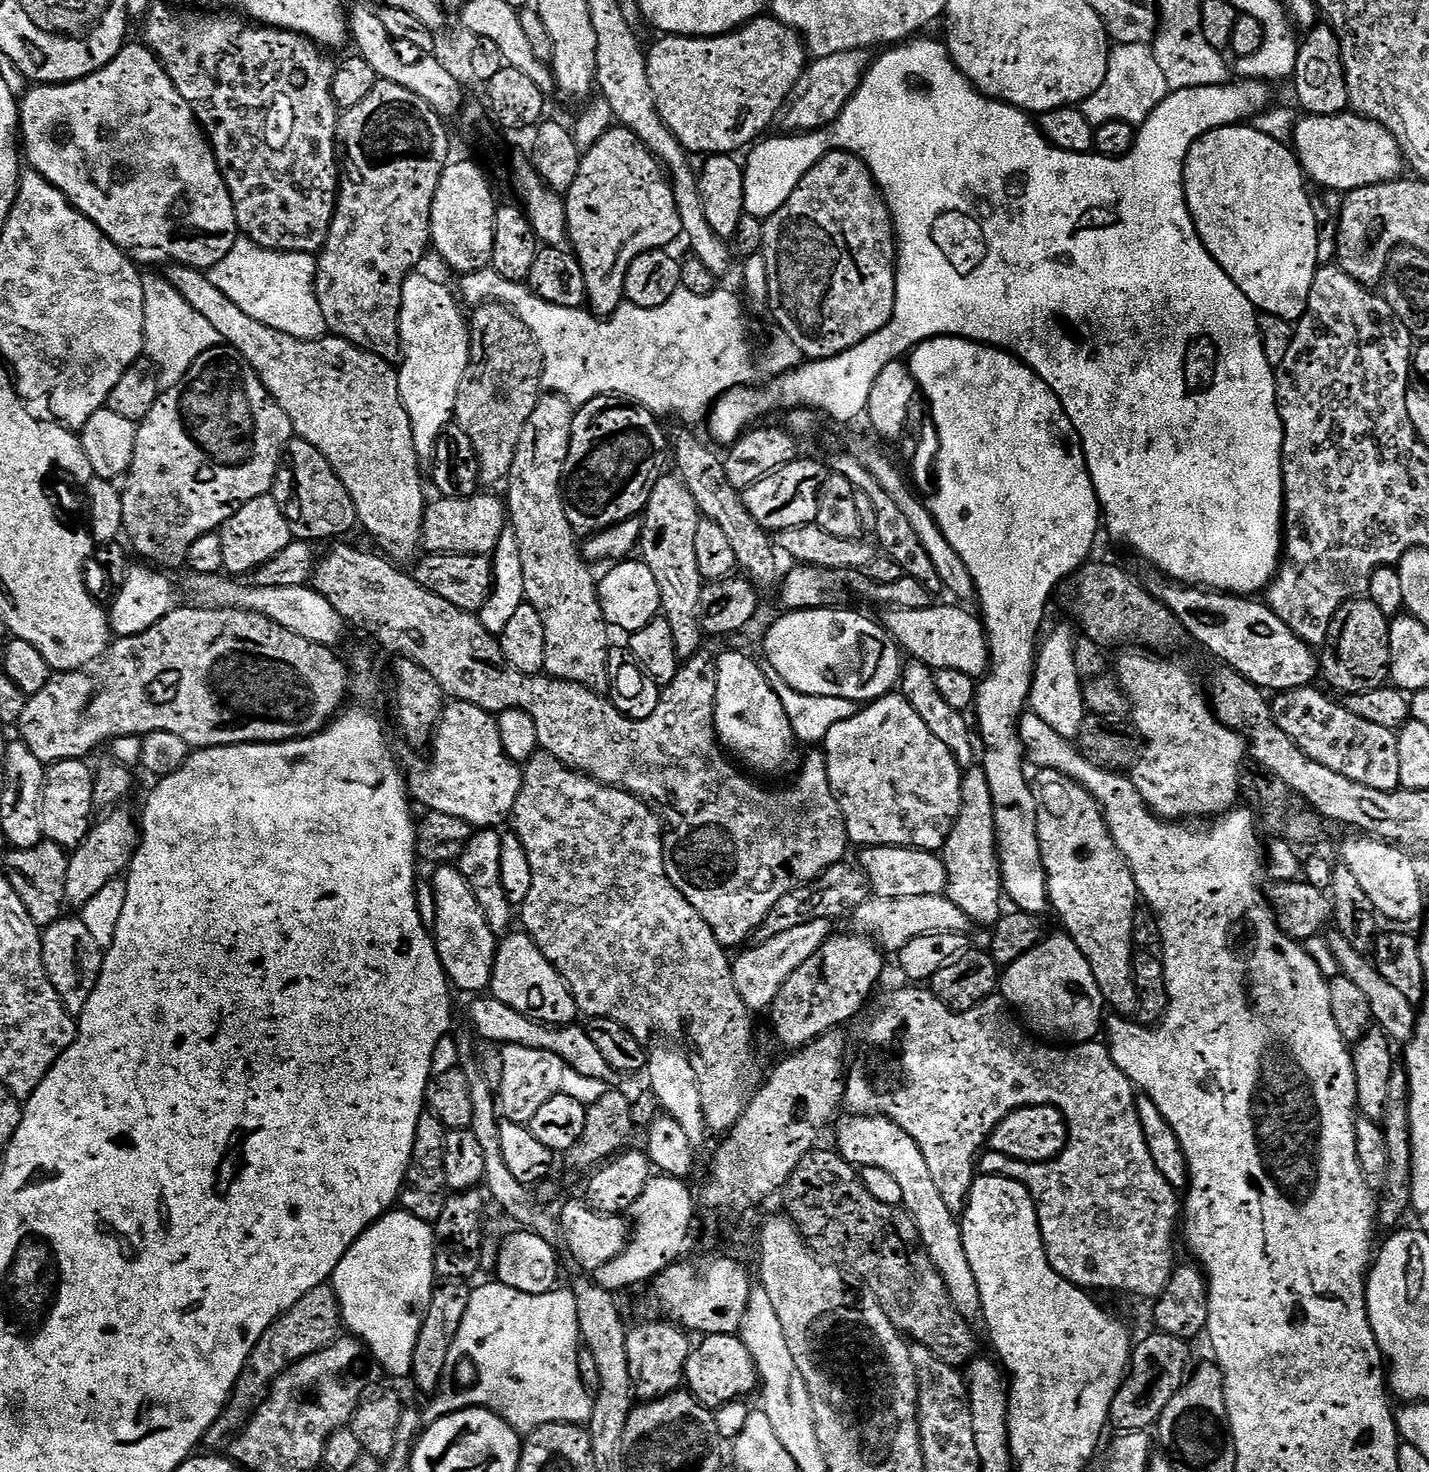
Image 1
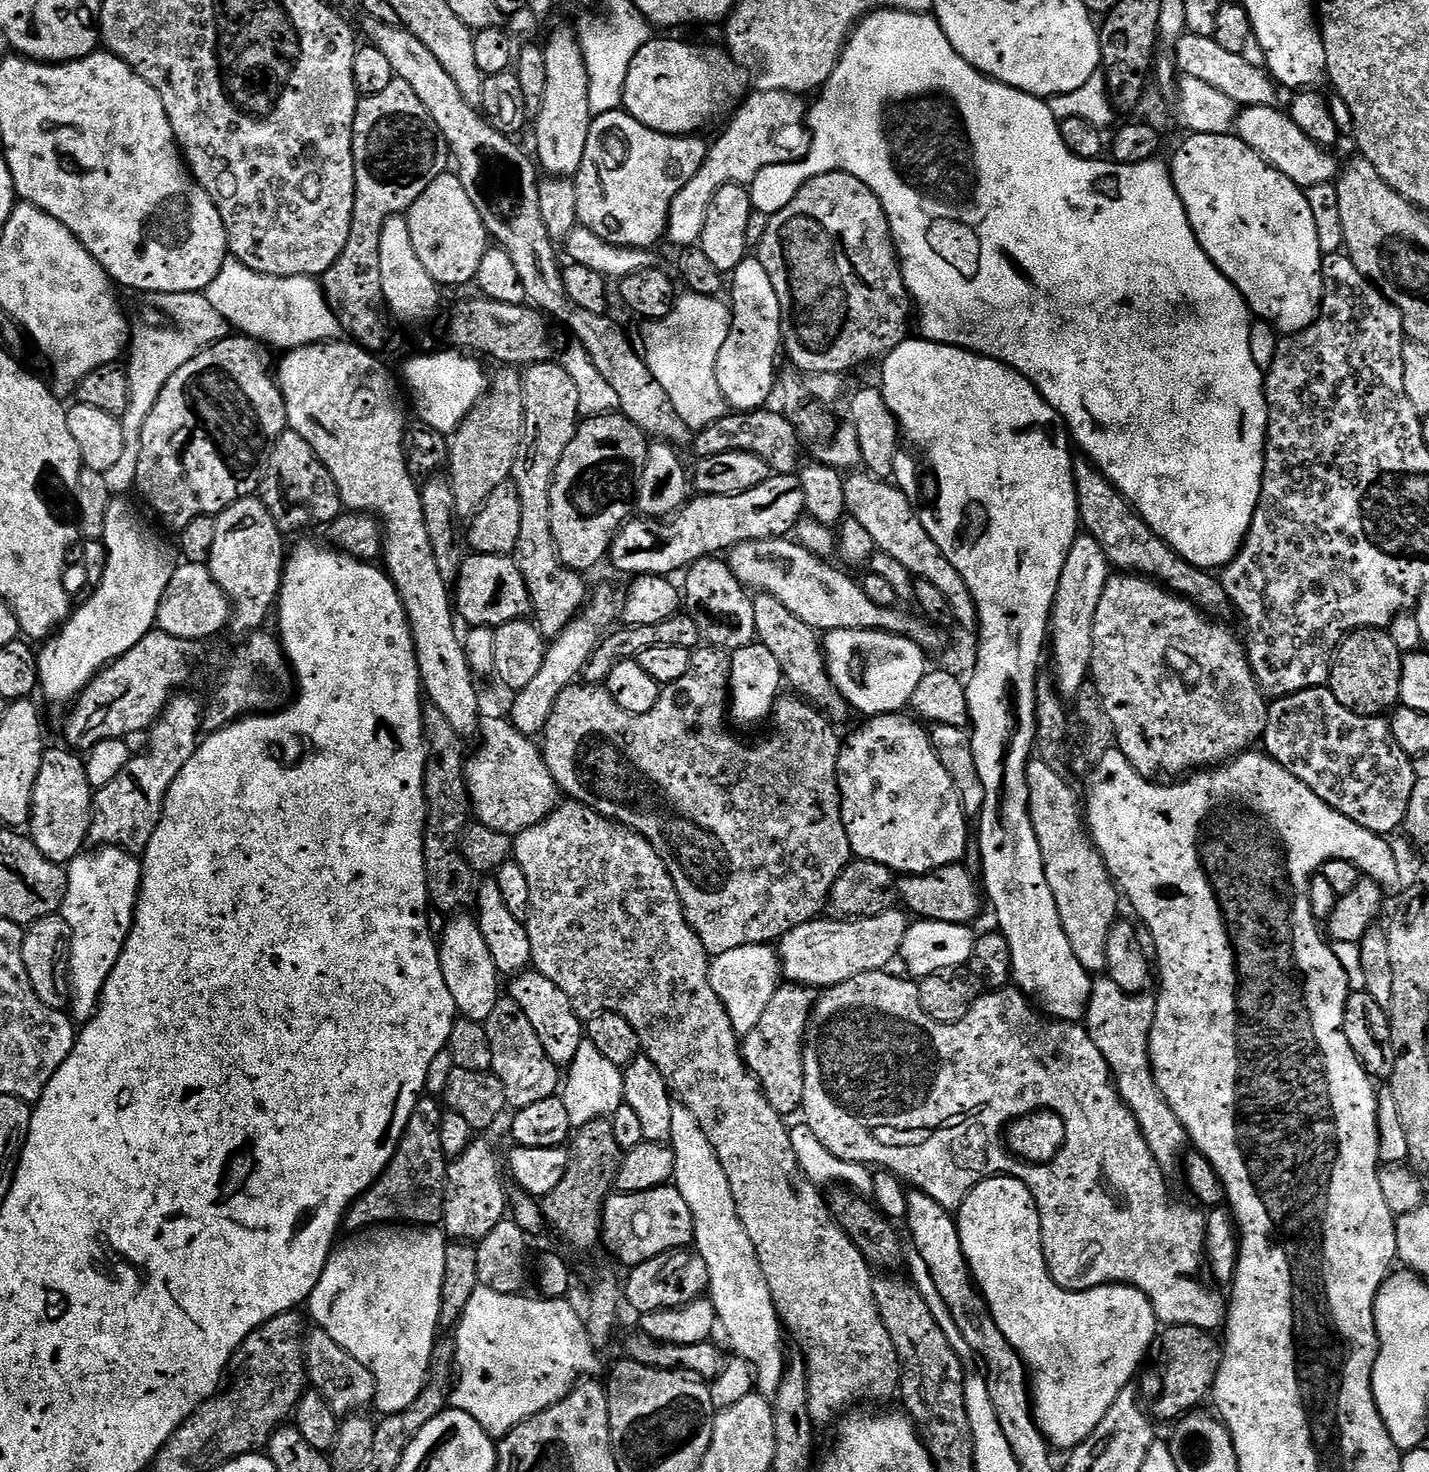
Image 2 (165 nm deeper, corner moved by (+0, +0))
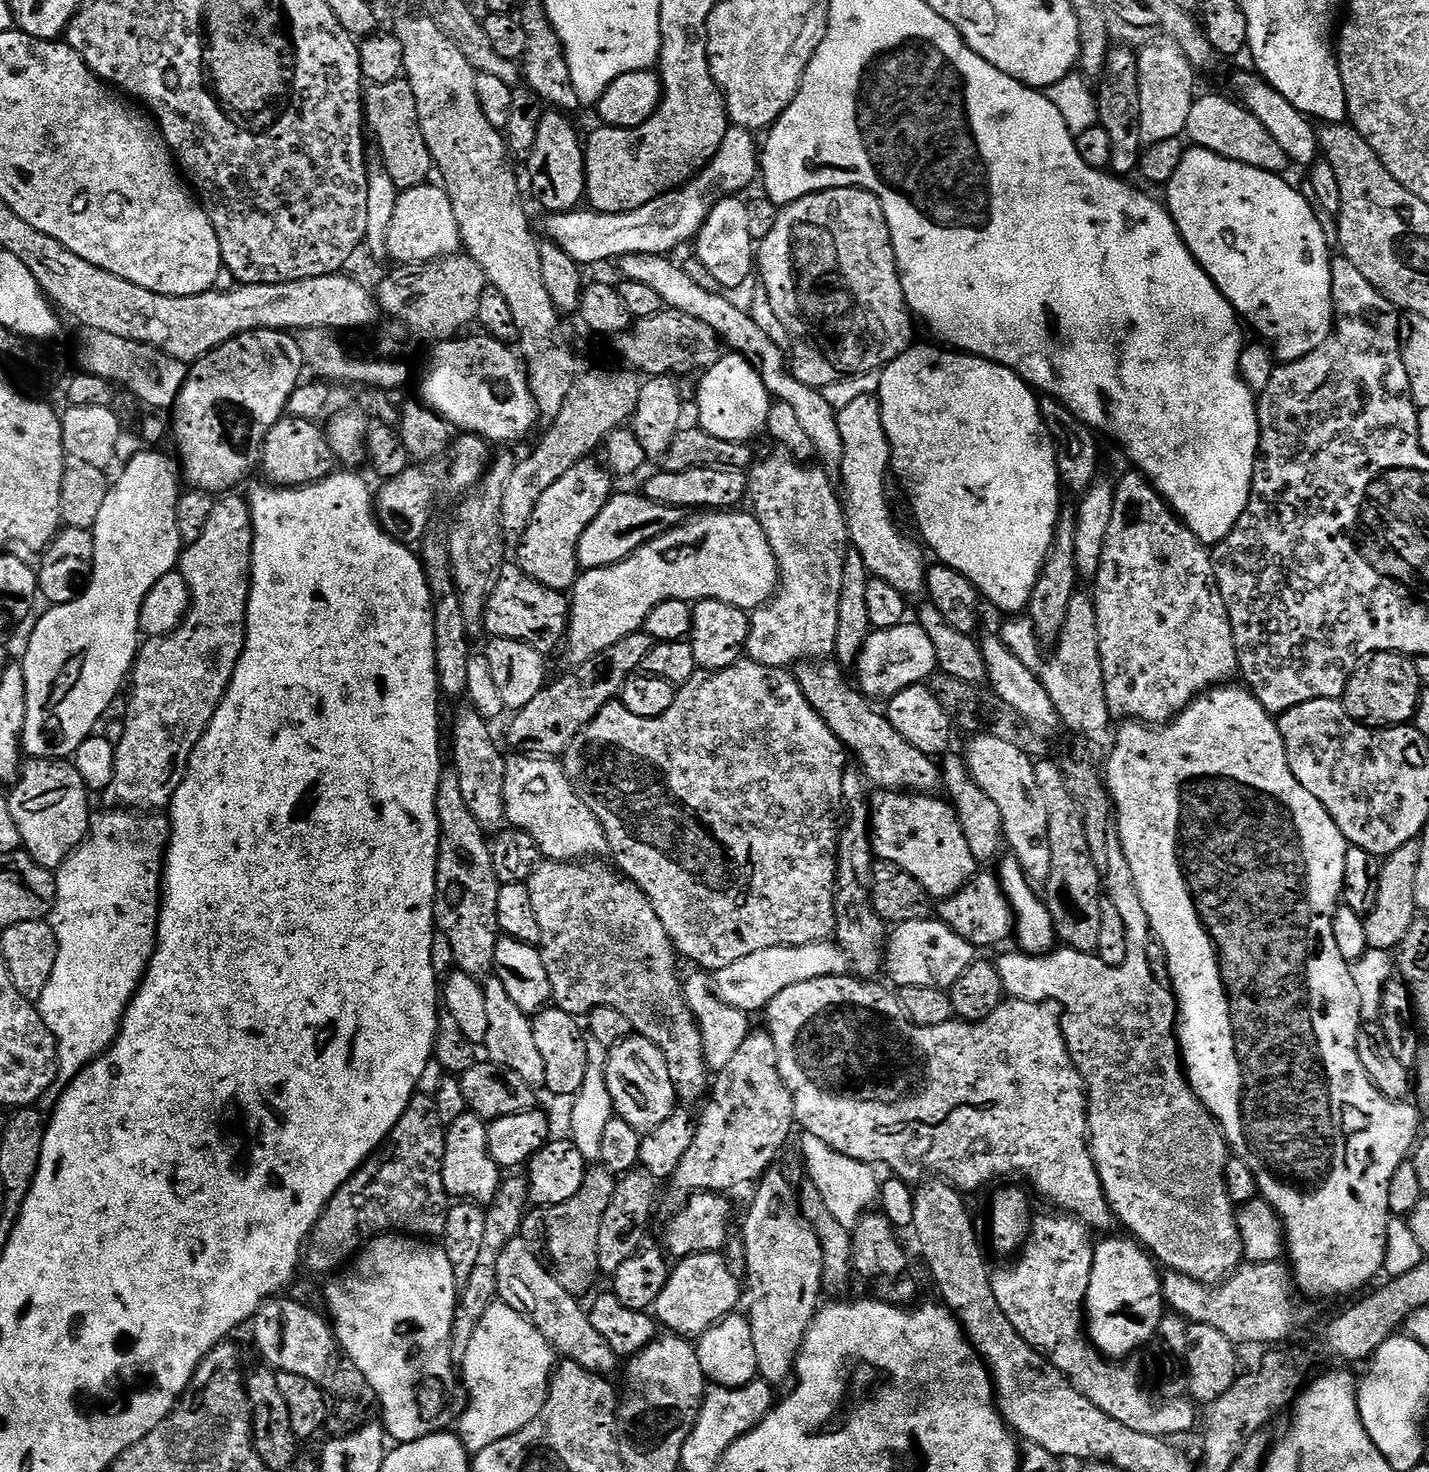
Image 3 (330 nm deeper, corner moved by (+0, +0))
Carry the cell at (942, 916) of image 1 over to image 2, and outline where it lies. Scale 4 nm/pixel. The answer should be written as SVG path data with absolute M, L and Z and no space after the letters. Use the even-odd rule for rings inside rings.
M895 908L884 911L874 918L860 920L833 920L831 918L817 918L802 926L788 931L779 941L778 951L781 960L783 977L789 983L796 983L803 987L824 990L834 985L856 978L859 974L872 973L887 969L892 960L896 960L900 953L900 946L908 933L909 917L905 911Z

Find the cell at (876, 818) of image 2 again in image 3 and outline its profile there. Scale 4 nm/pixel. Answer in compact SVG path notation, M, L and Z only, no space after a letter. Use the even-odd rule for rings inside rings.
M911 791L876 792L870 800L870 835L872 850L879 859L894 862L902 866L928 891L933 898L953 896L975 877L978 865L974 854L970 854L970 846L966 843L966 834L962 834L962 826L956 817L956 810L947 799L936 794L913 794Z

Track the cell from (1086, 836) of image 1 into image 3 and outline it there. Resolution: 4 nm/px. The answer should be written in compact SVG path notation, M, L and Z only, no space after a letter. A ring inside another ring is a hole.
M976 734L969 739L972 741L968 744L966 759L972 780L978 782L978 786L982 786L987 796L998 805L1007 847L1022 866L1026 878L1033 885L1043 885L1050 874L1050 834L1046 802L1034 778L1033 757L1028 757L1018 745L1011 744L1016 743L1011 739L986 735Z

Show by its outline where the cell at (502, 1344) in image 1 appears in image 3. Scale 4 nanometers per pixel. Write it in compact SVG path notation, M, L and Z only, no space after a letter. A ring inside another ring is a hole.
M493 1302L490 1310L482 1314L482 1322L478 1322L474 1338L470 1338L470 1346L466 1346L466 1354L462 1358L462 1384L466 1389L466 1403L458 1417L458 1435L467 1452L475 1454L486 1450L486 1446L494 1446L494 1442L522 1430L536 1417L546 1402L548 1386L552 1382L552 1356L552 1345L523 1312L503 1302Z

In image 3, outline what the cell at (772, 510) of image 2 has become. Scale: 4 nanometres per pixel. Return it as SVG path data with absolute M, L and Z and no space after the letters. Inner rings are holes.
M620 492L608 499L606 506L598 510L598 518L586 526L586 534L582 534L582 542L578 542L578 562L581 569L601 568L622 562L636 552L646 542L666 534L671 528L683 524L686 519L685 509L675 508L648 500L643 494L636 496L632 492Z

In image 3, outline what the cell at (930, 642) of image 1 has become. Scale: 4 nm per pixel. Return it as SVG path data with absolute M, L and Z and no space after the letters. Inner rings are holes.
M708 510L693 515L696 516L693 520L692 517L685 519L683 524L646 542L622 562L581 571L570 589L566 633L569 665L586 662L594 658L594 654L614 646L614 642L622 642L622 638L641 631L650 610L667 600L717 600L745 610L755 610L768 603L780 586L778 562L755 515L748 510L740 511L744 510Z

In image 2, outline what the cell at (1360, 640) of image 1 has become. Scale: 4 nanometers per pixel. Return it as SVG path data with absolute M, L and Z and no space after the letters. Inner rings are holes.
M1363 628L1350 632L1340 641L1340 647L1334 653L1334 659L1328 673L1327 687L1332 689L1334 698L1359 716L1384 716L1391 713L1400 704L1400 687L1402 686L1402 662L1404 656L1394 646L1394 638L1382 628Z

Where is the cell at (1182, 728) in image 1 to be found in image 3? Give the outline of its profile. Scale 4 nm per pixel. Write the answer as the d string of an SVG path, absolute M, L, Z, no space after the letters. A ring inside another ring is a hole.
M1129 471L1129 476L1124 476L1114 484L1116 497L1114 510L1110 518L1110 530L1106 530L1106 546L1102 546L1102 562L1098 566L1098 574L1094 578L1096 592L1094 603L1096 617L1098 618L1098 646L1102 658L1102 678L1104 679L1104 701L1108 703L1109 713L1113 717L1124 716L1128 722L1143 722L1149 726L1167 724L1168 721L1179 716L1180 711L1192 703L1198 696L1205 695L1209 690L1224 686L1228 680L1240 671L1240 663L1236 657L1236 643L1232 637L1232 627L1228 621L1226 602L1218 590L1216 575L1212 569L1211 551L1189 530L1185 528L1180 517L1169 508L1164 497L1148 483L1148 480L1139 471Z

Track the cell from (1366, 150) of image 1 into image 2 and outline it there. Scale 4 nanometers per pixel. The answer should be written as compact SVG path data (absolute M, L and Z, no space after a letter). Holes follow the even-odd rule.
M1254 106L1244 108L1236 117L1234 125L1235 135L1240 137L1250 150L1259 154L1270 166L1274 166L1290 182L1299 188L1311 190L1320 188L1323 184L1331 185L1338 176L1338 164L1332 157L1333 153L1321 144L1315 144L1298 126L1294 126L1291 115L1287 111L1279 112L1279 107Z

